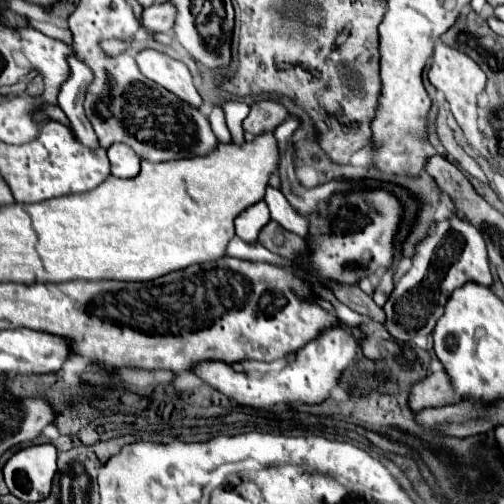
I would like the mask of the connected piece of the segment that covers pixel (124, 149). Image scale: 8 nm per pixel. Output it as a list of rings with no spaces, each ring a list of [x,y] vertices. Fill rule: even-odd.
[[[111,145],[107,149],[107,157],[111,163],[111,175],[121,179],[131,179],[139,173],[139,157],[129,149],[129,145]]]

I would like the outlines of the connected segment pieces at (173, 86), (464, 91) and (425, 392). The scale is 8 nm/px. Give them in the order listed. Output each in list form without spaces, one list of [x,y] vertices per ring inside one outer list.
[[[151,49],[137,53],[135,59],[137,59],[141,73],[147,79],[165,87],[167,91],[181,97],[181,101],[193,105],[195,109],[203,107],[203,99],[197,93],[195,85],[193,85],[193,77],[191,77],[191,73],[183,61],[171,59],[165,53],[151,51]]]
[[[437,41],[435,43],[435,51],[433,51],[433,63],[431,63],[427,75],[429,75],[431,85],[435,89],[443,91],[443,95],[445,95],[449,107],[451,107],[451,113],[453,113],[457,125],[463,129],[467,141],[473,147],[477,147],[481,153],[487,153],[485,147],[483,147],[481,131],[477,127],[477,97],[485,89],[485,81],[487,81],[483,69],[471,57],[467,57],[465,53],[453,49],[449,45],[445,45],[443,41]]]
[[[437,371],[427,375],[425,379],[417,381],[411,385],[409,391],[409,409],[411,411],[421,411],[425,407],[443,407],[443,405],[453,405],[457,399],[453,397],[449,379],[445,377],[445,371]]]

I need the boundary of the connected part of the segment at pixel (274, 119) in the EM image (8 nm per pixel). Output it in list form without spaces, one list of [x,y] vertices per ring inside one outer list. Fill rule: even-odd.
[[[257,101],[251,105],[251,113],[243,121],[243,129],[257,135],[265,129],[275,129],[287,119],[287,115],[287,109],[279,101]]]

